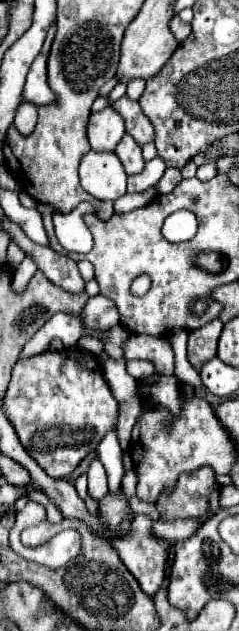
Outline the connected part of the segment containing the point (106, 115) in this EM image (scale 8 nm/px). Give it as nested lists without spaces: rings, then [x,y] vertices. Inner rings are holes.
[[[113,107],[89,115],[87,137],[95,151],[113,151],[123,133],[125,133],[123,119]]]

